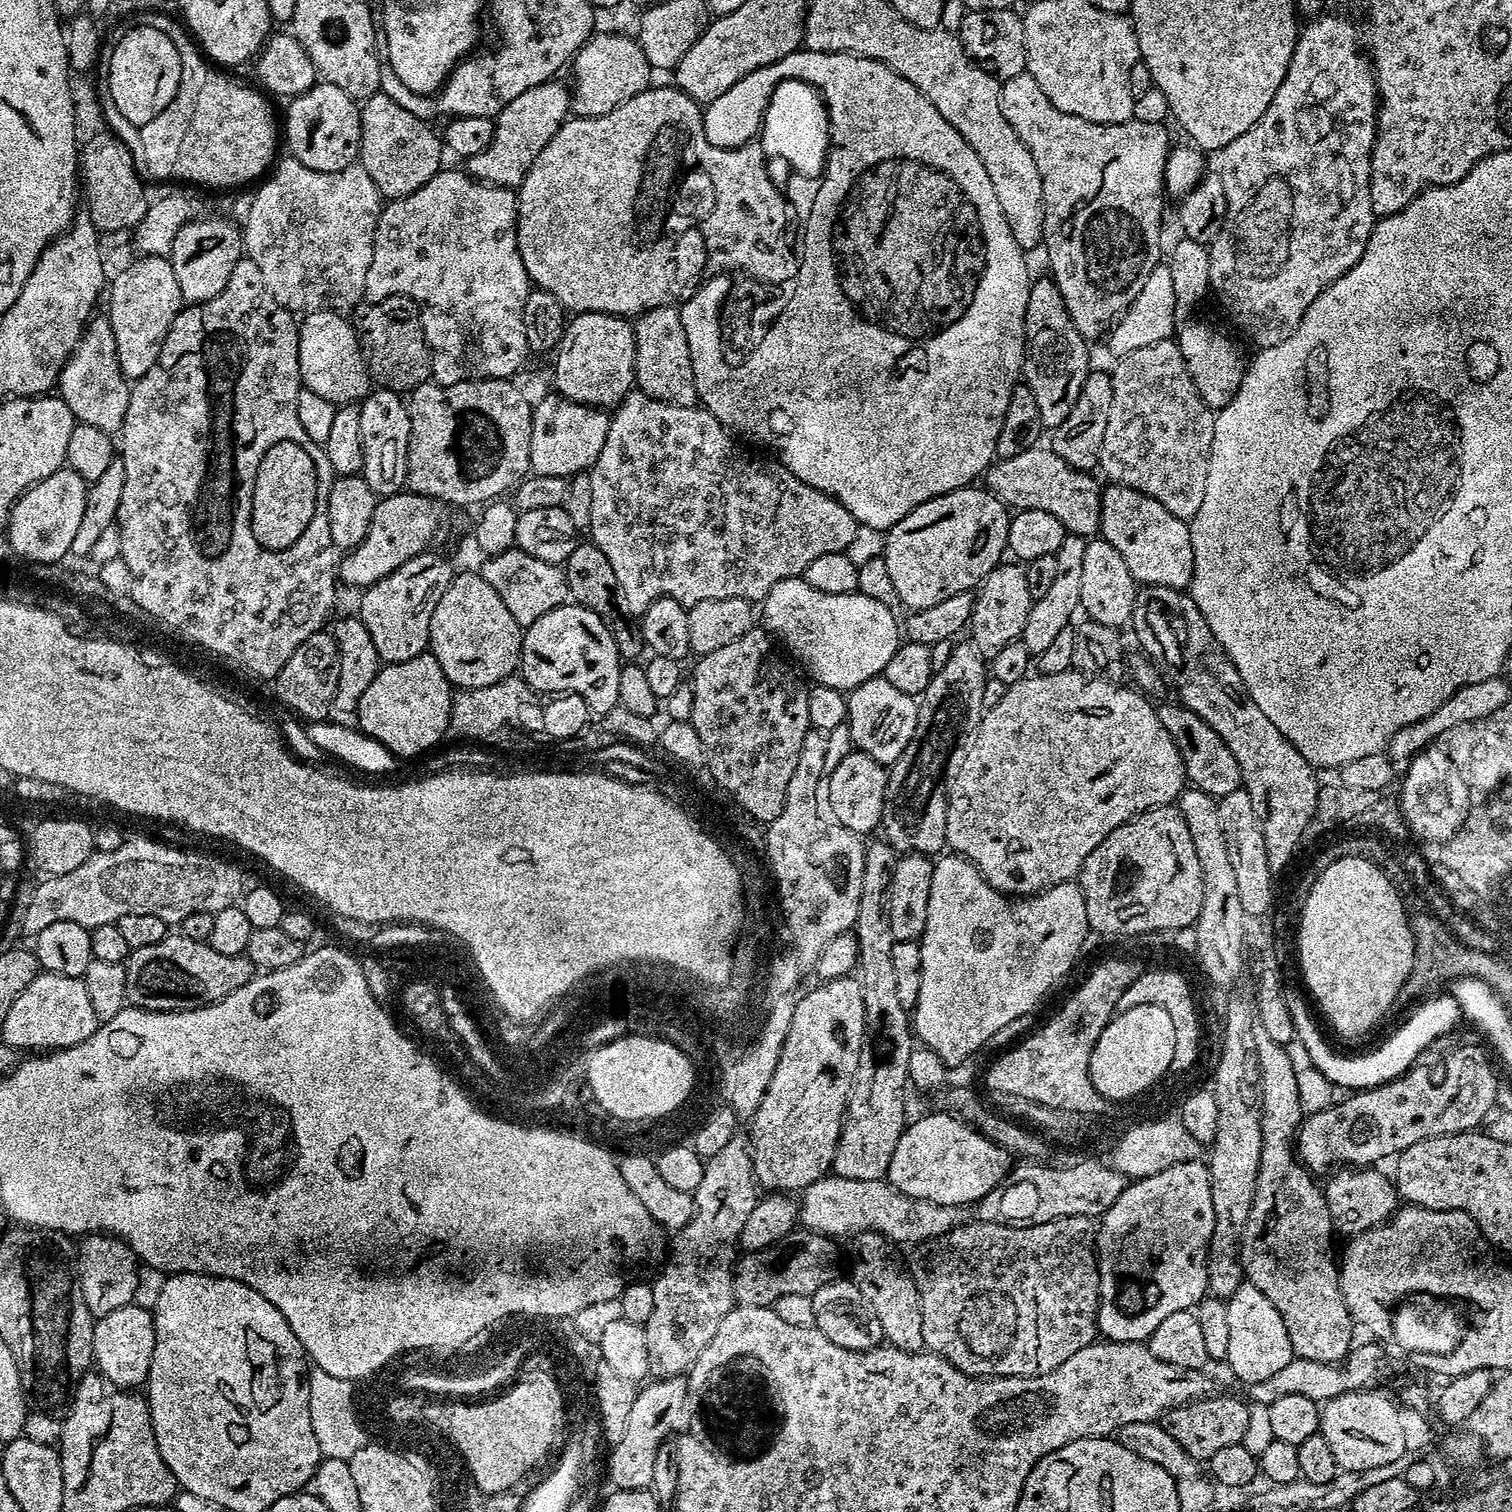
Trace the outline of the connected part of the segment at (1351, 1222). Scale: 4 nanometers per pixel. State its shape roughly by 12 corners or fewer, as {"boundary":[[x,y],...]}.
{"boundary":[[1340,1166],[1322,1191],[1337,1233],[1387,1222],[1398,1193],[1376,1166]]}

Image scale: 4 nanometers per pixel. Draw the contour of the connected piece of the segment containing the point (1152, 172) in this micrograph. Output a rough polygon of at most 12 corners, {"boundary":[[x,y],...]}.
{"boundary":[[1027,71],[1006,122],[1095,342],[1161,263],[1167,127],[1086,122]]}

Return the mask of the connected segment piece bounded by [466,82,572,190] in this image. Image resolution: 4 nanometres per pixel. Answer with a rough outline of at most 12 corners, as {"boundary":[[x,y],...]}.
{"boundary":[[539,84],[494,117],[469,176],[519,189],[572,107],[569,85]]}

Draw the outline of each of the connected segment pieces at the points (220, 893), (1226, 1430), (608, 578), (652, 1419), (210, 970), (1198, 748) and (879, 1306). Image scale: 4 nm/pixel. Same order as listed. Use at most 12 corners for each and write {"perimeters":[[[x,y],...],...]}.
{"perimeters":[[[140,836],[41,879],[24,931],[231,908],[232,864]],[[1205,1394],[1162,1425],[1199,1462],[1245,1443],[1253,1409]],[[580,542],[562,567],[569,597],[604,617],[621,661],[646,648],[616,607],[606,554]],[[683,1375],[637,1391],[608,1476],[651,1489],[658,1446],[690,1408]],[[169,934],[129,951],[127,1003],[213,1004],[254,975],[246,955]],[[1179,702],[1159,705],[1191,787],[1217,798],[1242,786],[1218,730]],[[851,1237],[850,1279],[884,1340],[925,1351],[922,1302],[897,1245]]]}

